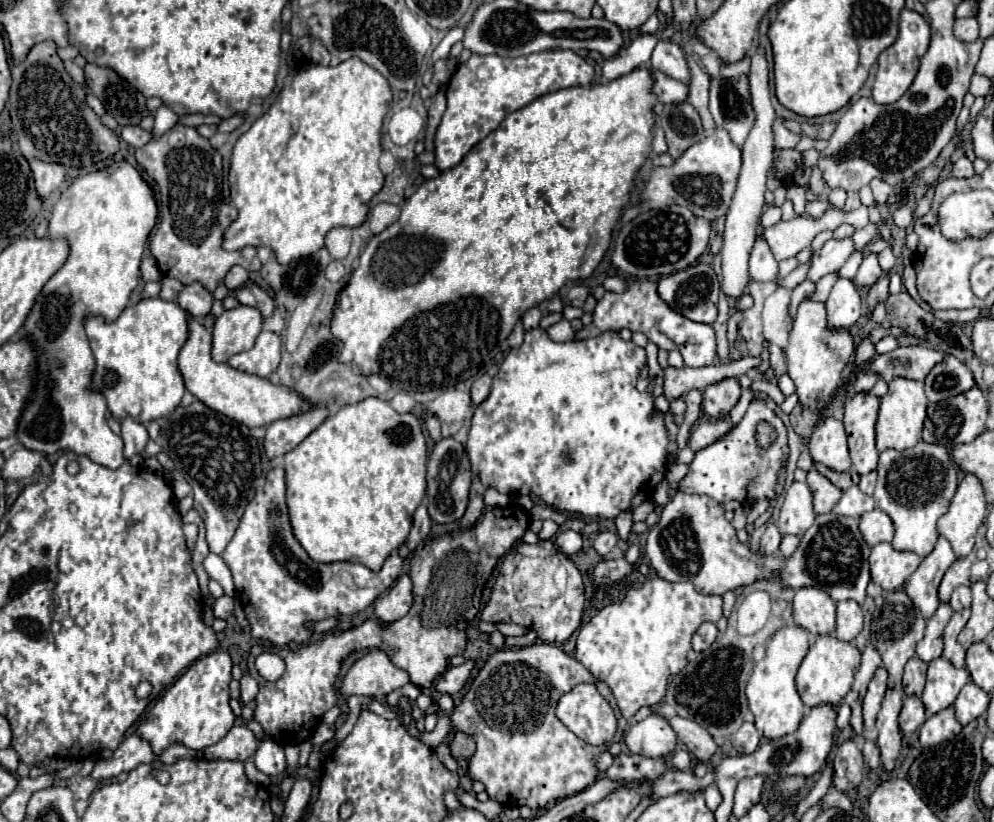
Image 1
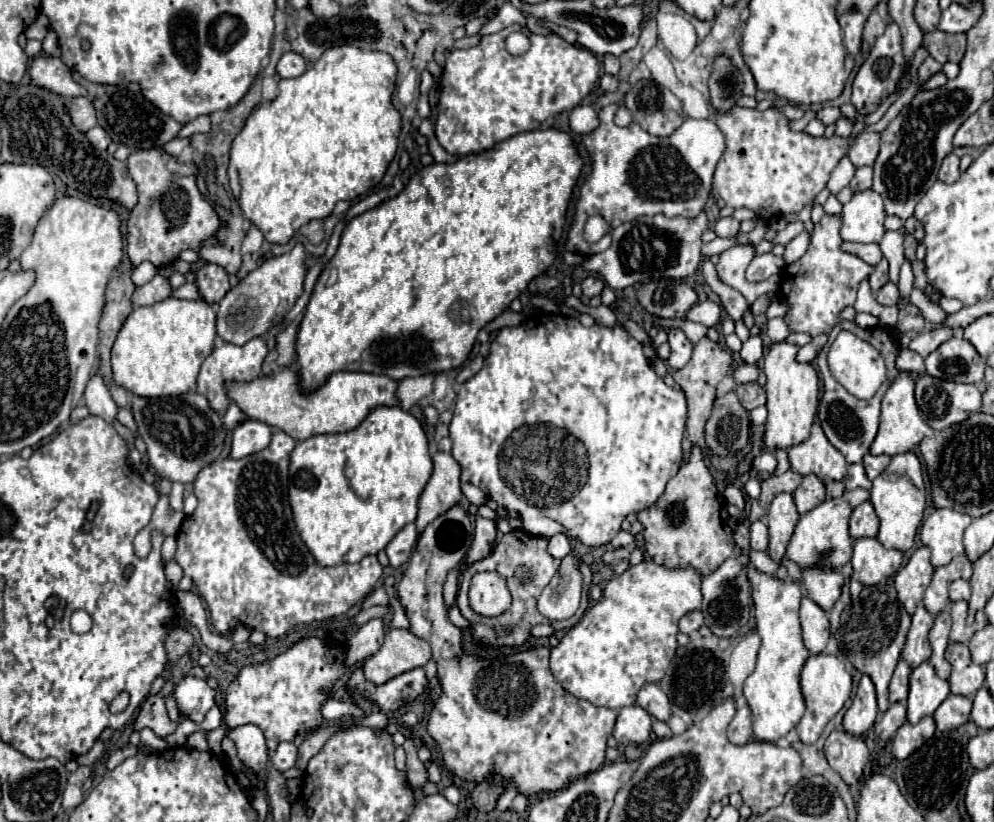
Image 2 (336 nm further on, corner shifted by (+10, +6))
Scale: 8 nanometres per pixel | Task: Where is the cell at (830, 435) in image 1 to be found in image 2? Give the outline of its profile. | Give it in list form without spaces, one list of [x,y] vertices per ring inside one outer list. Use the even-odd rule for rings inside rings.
[[[814,422],[810,438],[798,446],[792,446],[788,450],[790,458],[790,470],[808,476],[814,474],[822,482],[832,480],[844,480],[846,476],[846,460],[844,456],[828,442],[818,422]]]

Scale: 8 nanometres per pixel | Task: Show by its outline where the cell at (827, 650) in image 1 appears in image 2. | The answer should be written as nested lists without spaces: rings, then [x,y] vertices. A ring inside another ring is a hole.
[[[818,654],[818,656],[810,656],[804,664],[802,676],[800,676],[800,684],[802,684],[802,694],[806,700],[806,714],[802,716],[800,724],[798,724],[798,734],[800,740],[804,744],[814,744],[818,740],[818,736],[822,734],[822,730],[826,728],[828,720],[844,706],[844,702],[850,698],[850,690],[852,690],[852,676],[846,672],[844,662],[838,656],[828,656],[828,654]]]

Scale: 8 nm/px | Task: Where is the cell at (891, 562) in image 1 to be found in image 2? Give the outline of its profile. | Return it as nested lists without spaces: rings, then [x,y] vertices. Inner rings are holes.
[[[862,538],[854,542],[854,552],[850,558],[854,568],[852,578],[864,586],[876,586],[888,580],[902,564],[902,552],[884,548],[876,538]]]

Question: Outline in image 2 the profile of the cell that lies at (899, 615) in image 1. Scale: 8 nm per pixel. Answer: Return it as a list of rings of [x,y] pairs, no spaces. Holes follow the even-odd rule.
[[[890,584],[866,586],[856,600],[852,600],[852,608],[848,618],[844,616],[842,626],[836,630],[836,640],[842,656],[852,662],[852,666],[870,676],[876,694],[878,694],[878,710],[886,712],[888,702],[888,684],[894,674],[896,662],[900,660],[900,652],[906,642],[906,634],[910,630],[910,614],[904,610],[900,600],[896,598],[896,590]]]

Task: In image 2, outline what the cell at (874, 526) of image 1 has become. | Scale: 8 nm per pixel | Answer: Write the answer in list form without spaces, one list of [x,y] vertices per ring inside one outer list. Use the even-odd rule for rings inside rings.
[[[862,502],[860,506],[854,508],[852,516],[850,516],[850,536],[862,538],[862,536],[876,536],[878,534],[878,516],[874,512],[872,502]]]

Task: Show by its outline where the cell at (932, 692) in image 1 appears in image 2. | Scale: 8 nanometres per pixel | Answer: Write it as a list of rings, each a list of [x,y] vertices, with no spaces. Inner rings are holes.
[[[922,662],[910,676],[908,722],[918,724],[924,716],[932,716],[942,700],[950,694],[948,680],[942,680],[930,662]]]

